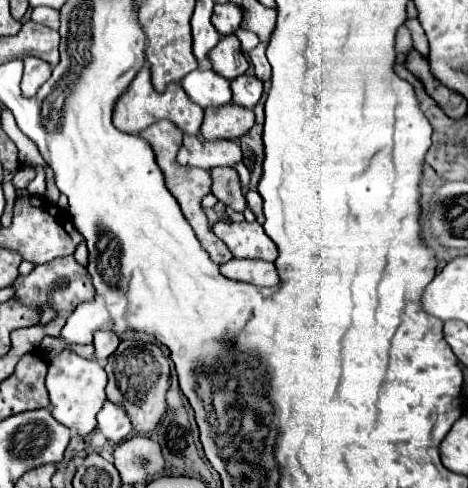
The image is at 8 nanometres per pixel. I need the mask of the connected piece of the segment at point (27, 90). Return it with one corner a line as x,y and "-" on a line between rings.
24,57
24,77
22,77
22,95
34,97
34,93
48,81
52,67
46,61
36,57

